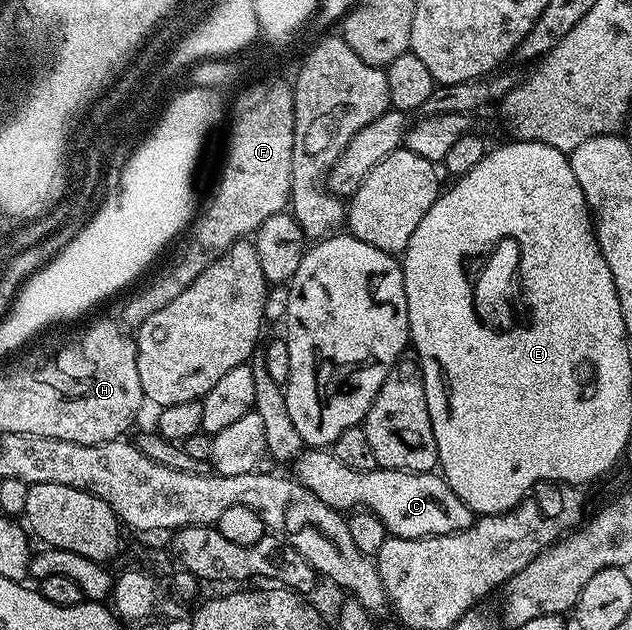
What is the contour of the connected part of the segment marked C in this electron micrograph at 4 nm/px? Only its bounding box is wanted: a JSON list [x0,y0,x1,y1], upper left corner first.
[294,449,474,539]

